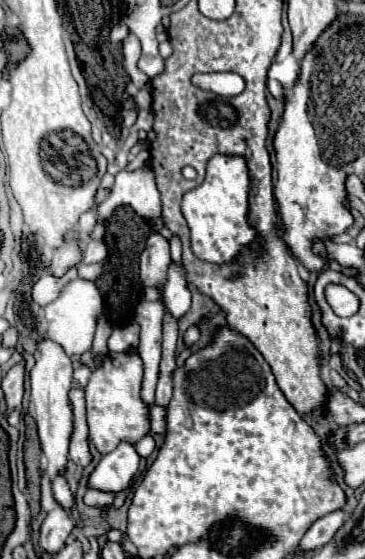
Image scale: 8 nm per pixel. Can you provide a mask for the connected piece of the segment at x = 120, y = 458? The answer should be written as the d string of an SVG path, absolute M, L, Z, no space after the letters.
M120 442L118 448L106 454L90 474L90 488L120 492L138 472L138 464L140 456L136 446L130 446L130 442Z

